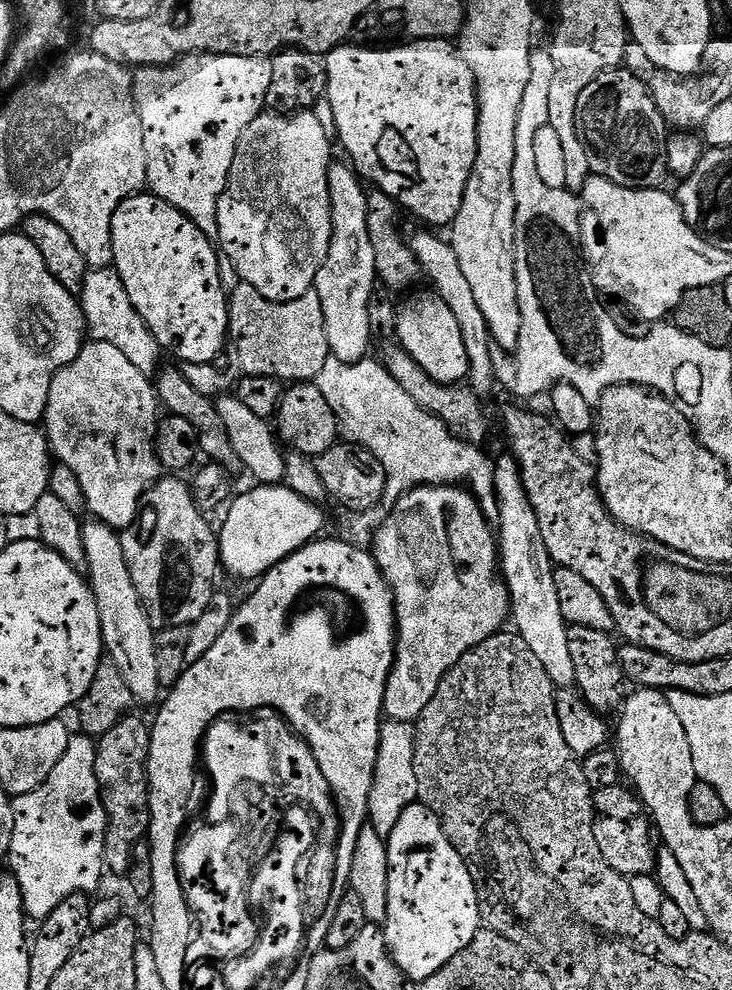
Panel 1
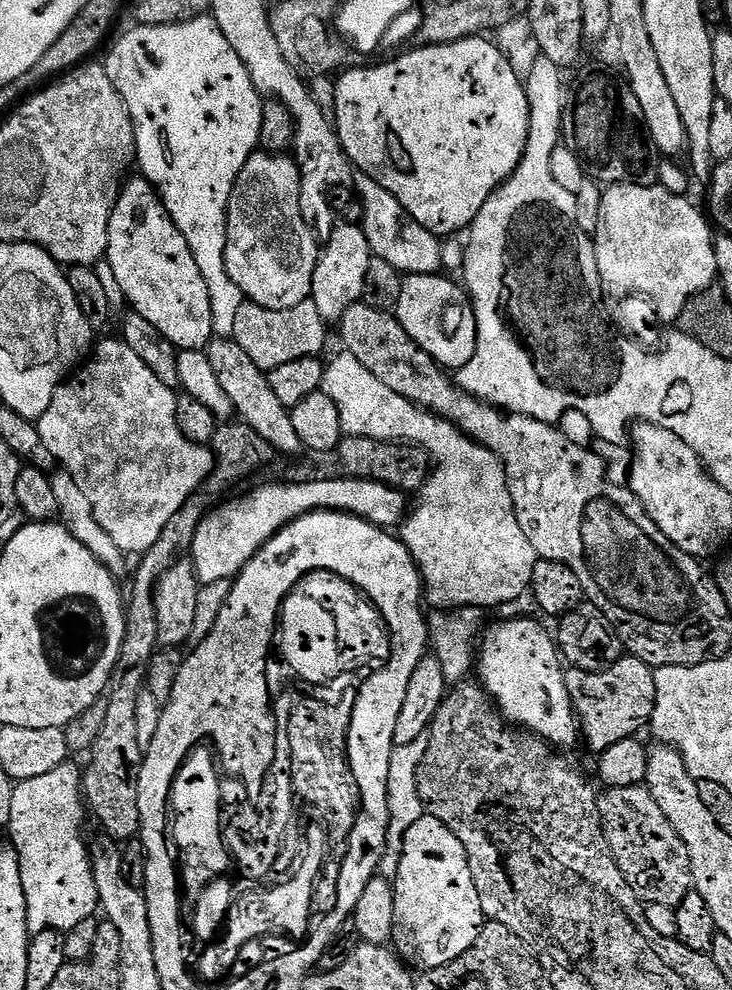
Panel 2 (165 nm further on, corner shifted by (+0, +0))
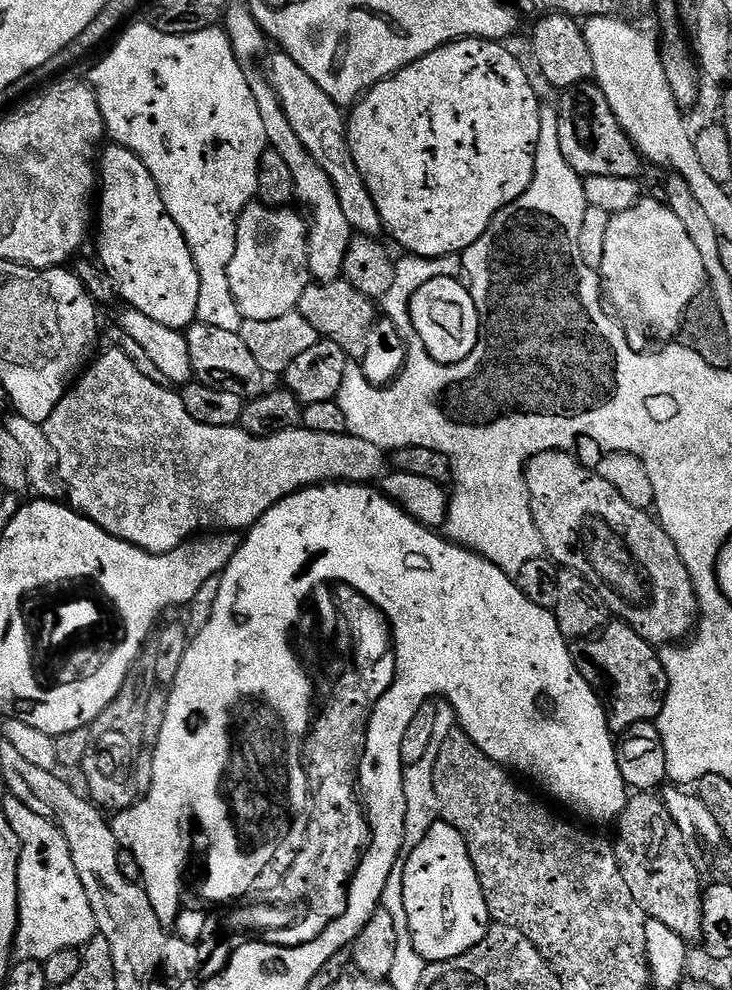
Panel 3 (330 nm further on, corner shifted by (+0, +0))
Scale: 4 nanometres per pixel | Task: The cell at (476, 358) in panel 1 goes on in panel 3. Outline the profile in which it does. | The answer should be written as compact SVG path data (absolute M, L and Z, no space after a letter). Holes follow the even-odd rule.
M279 50L273 53L272 57L267 57L266 75L276 89L282 110L290 126L294 126L298 140L302 146L306 146L310 158L322 166L334 186L342 214L346 214L346 222L350 222L353 233L379 237L385 231L384 217L378 214L375 195L362 178L359 163L352 156L350 128L345 113L344 116L340 113L343 112L341 105L333 102L330 94L326 94L326 90L322 90L322 86L318 86L318 82L314 82L314 78L310 78L310 74L306 74L306 70L294 62L294 58Z

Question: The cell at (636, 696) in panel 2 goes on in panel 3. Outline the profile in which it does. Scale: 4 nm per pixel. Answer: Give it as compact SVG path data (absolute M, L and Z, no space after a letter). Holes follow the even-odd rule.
M613 619L596 636L575 641L572 657L586 682L600 693L608 714L608 729L623 734L630 726L643 720L655 722L660 717L668 693L666 670L659 651L623 620Z

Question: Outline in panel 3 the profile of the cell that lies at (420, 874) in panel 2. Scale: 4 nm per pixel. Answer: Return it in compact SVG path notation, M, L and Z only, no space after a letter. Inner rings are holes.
M443 822L430 826L422 843L407 853L402 867L402 898L406 898L410 938L414 938L414 950L424 961L446 962L482 942L490 927L490 917L476 867L460 831Z

